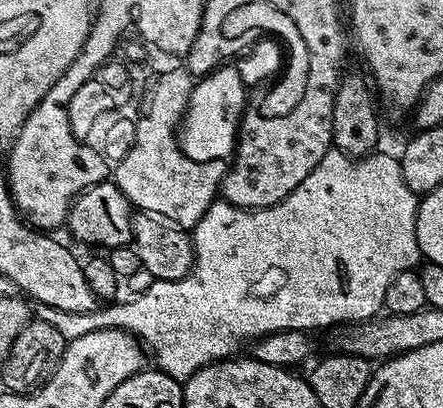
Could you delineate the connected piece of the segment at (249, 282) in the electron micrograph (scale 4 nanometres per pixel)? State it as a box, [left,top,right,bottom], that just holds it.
[40,150,423,382]

